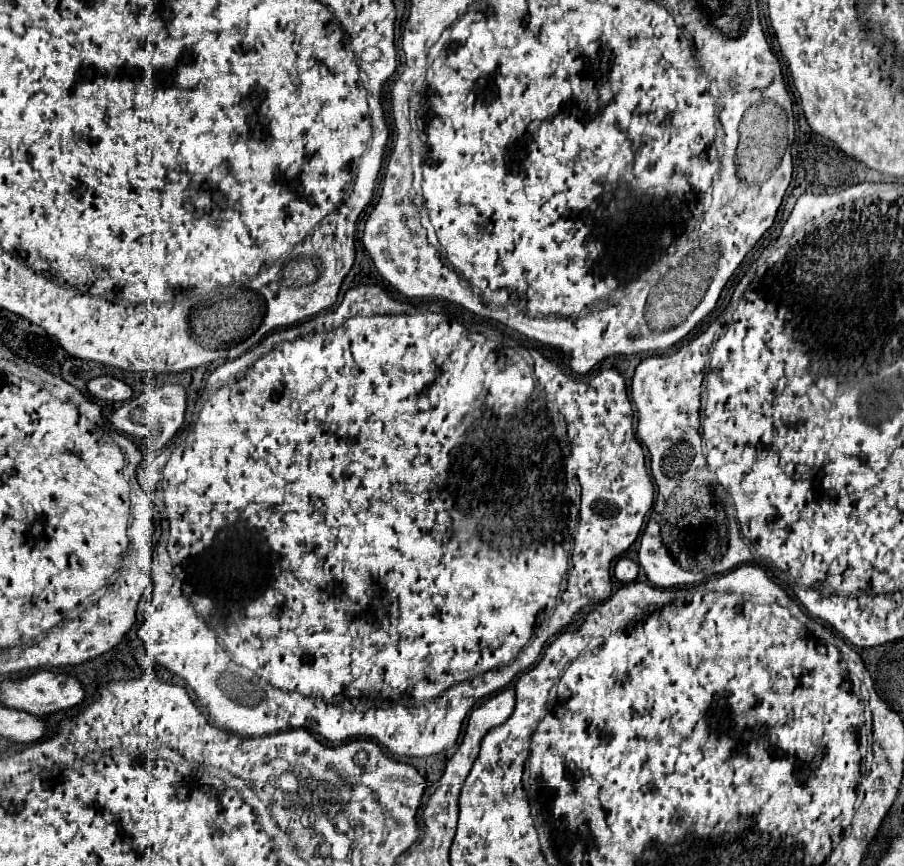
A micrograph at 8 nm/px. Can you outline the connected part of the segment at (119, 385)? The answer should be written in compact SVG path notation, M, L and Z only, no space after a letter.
M102 375L88 381L88 391L92 397L102 401L128 401L132 397L132 389L114 377Z

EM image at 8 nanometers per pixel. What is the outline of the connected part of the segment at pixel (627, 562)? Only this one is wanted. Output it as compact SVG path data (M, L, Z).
M620 557L614 565L614 577L622 583L632 583L638 577L638 565L628 557Z

